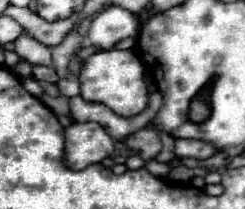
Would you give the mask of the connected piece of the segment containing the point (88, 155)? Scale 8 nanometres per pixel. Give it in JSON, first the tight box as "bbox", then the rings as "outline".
{"bbox":[65,122,113,170],"outline":[[[75,122],[65,128],[65,162],[71,170],[83,170],[113,154],[113,138],[97,122]]]}

